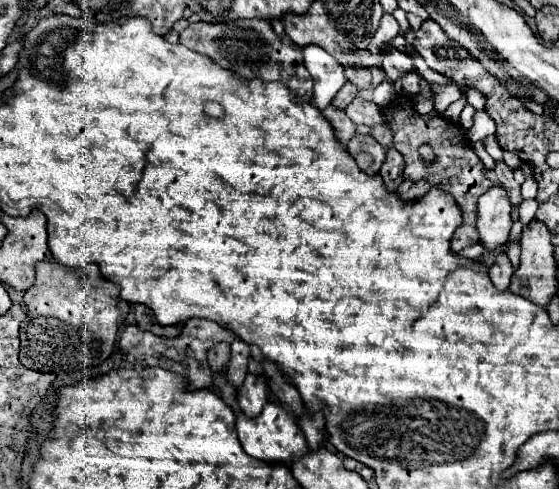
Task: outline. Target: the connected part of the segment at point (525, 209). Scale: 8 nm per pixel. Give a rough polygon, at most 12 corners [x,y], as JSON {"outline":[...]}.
{"outline":[[524,201],[520,205],[520,223],[530,223],[538,201]]}

